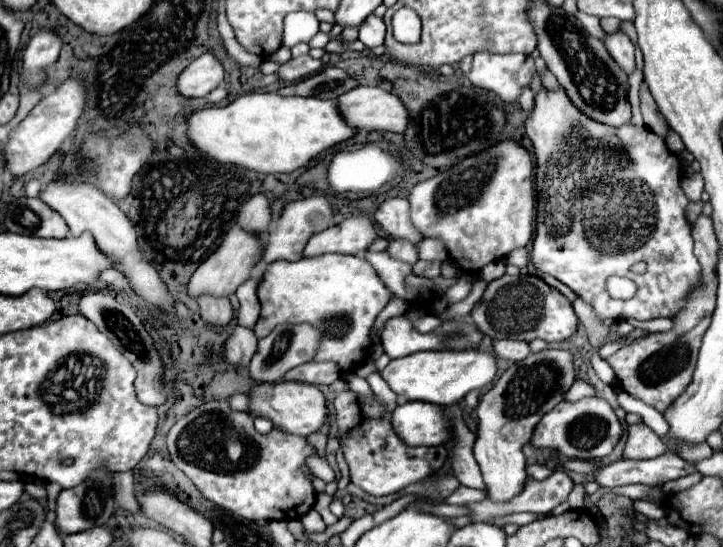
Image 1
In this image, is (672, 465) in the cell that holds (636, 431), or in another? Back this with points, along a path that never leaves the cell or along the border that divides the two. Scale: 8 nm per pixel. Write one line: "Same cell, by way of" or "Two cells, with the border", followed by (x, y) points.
Two cells, with the border (623, 458), (628, 458), (631, 460), (658, 458), (660, 455), (666, 454), (666, 451), (668, 451)

